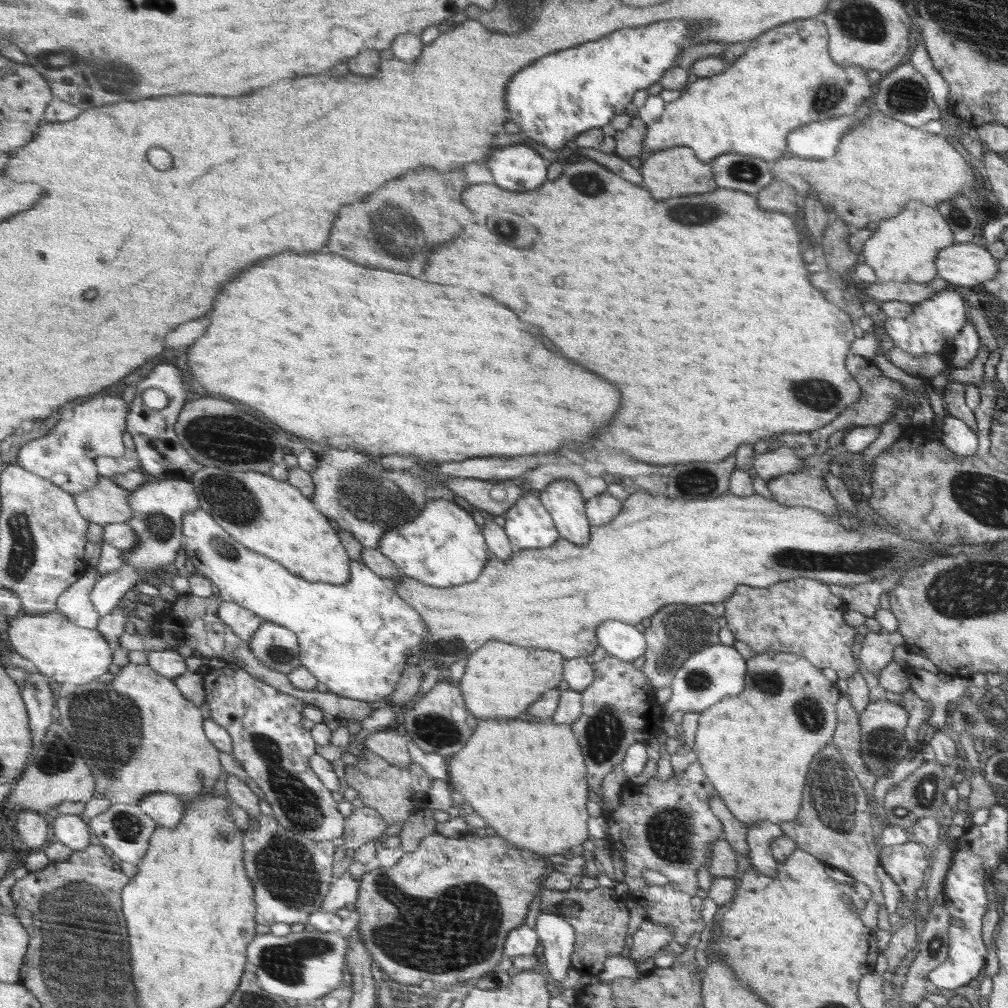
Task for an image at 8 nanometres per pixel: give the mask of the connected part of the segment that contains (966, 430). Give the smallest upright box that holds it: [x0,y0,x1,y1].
[940,414,977,456]

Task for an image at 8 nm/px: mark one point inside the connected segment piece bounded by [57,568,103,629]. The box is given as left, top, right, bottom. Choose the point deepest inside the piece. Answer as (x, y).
(76, 602)

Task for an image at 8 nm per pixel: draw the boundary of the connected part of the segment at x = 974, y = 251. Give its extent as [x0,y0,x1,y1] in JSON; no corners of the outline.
[934,240,998,287]

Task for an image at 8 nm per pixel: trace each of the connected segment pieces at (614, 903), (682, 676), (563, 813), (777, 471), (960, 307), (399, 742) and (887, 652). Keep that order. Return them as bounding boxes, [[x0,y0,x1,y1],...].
[[540,888,629,976],[662,642,748,719],[446,719,588,857],[753,446,803,483],[883,289,966,356],[362,729,411,768],[858,629,900,676]]

